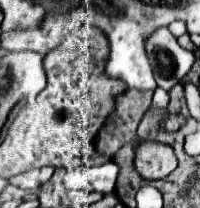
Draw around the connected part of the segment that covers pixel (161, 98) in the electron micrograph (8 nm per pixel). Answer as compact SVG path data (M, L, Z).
M156 88L156 90L154 90L154 98L152 98L152 104L150 104L148 112L150 112L150 110L164 110L164 108L168 106L168 102L170 102L168 92L166 92L166 90L162 90L162 88Z

